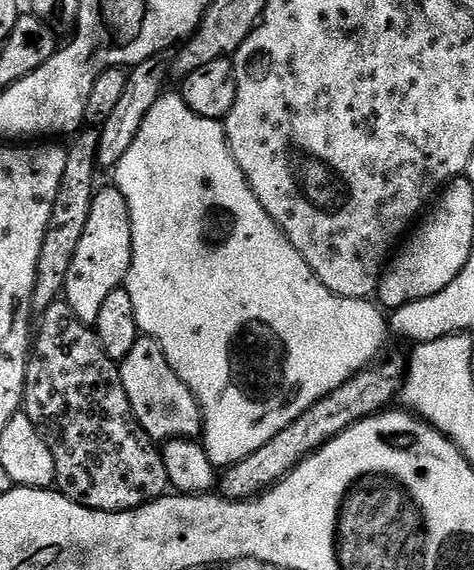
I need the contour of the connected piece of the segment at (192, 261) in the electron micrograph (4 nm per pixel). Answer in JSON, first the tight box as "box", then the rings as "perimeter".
{"box":[112,93,387,468],"perimeter":[[[163,93],[158,105],[152,108],[152,112],[148,112],[148,116],[144,116],[144,124],[140,124],[140,132],[136,132],[136,140],[132,140],[132,148],[124,152],[124,156],[112,170],[113,185],[117,186],[128,204],[132,224],[132,260],[124,289],[132,296],[132,308],[136,308],[139,331],[161,344],[168,364],[172,364],[176,376],[180,376],[180,380],[188,384],[200,404],[203,428],[200,438],[210,463],[216,468],[225,468],[231,462],[252,456],[256,448],[288,428],[288,424],[292,424],[292,420],[312,408],[312,404],[316,404],[328,392],[340,388],[340,384],[344,384],[353,374],[360,373],[365,366],[375,361],[383,353],[382,345],[386,342],[387,315],[373,301],[345,298],[318,279],[306,263],[305,256],[286,238],[286,233],[278,227],[273,216],[255,196],[253,186],[246,179],[246,174],[230,147],[230,141],[226,139],[225,125],[217,118],[200,116],[182,99],[181,93],[170,93]]]}

